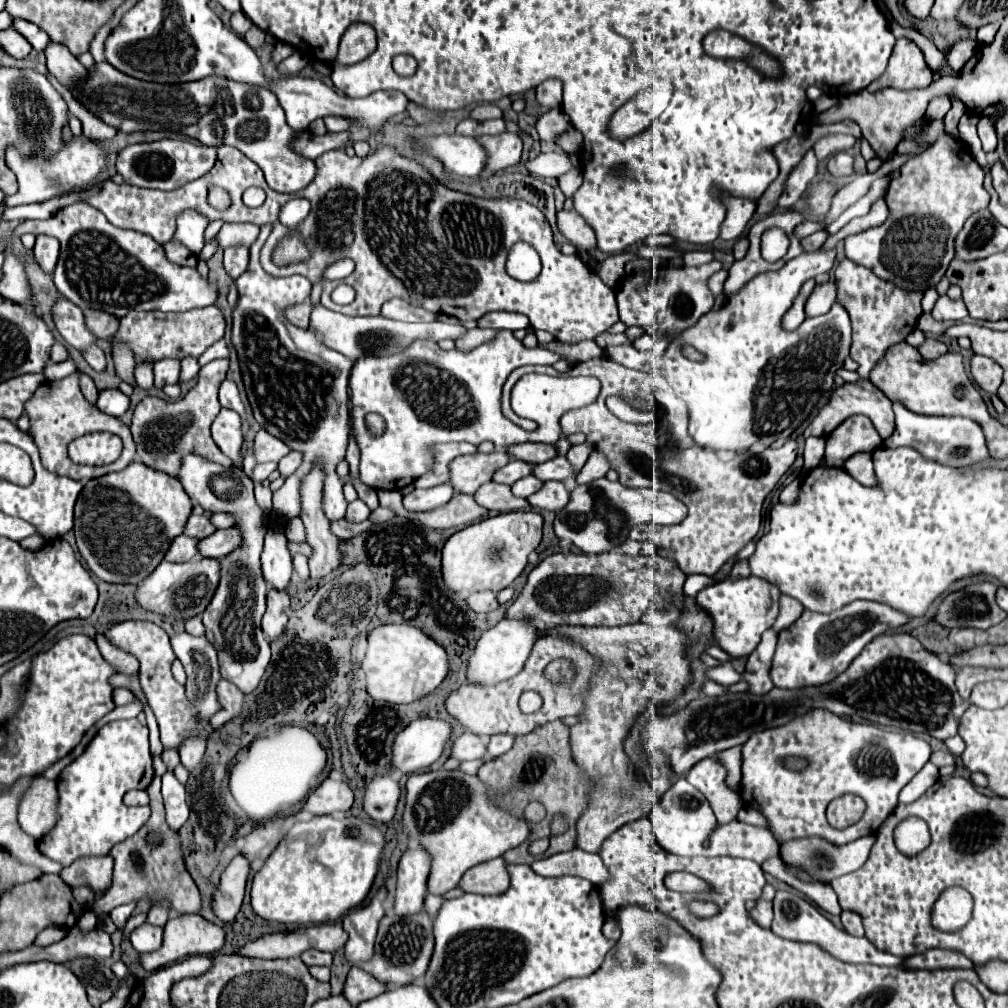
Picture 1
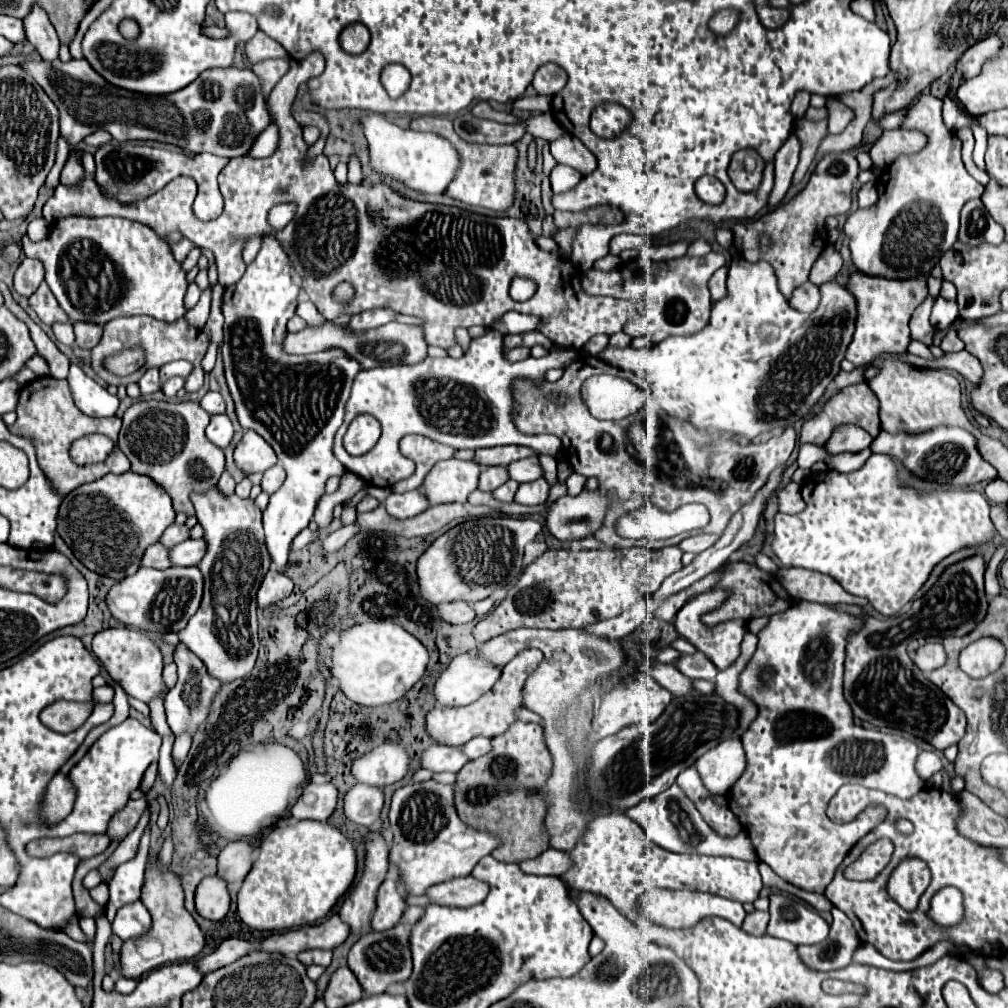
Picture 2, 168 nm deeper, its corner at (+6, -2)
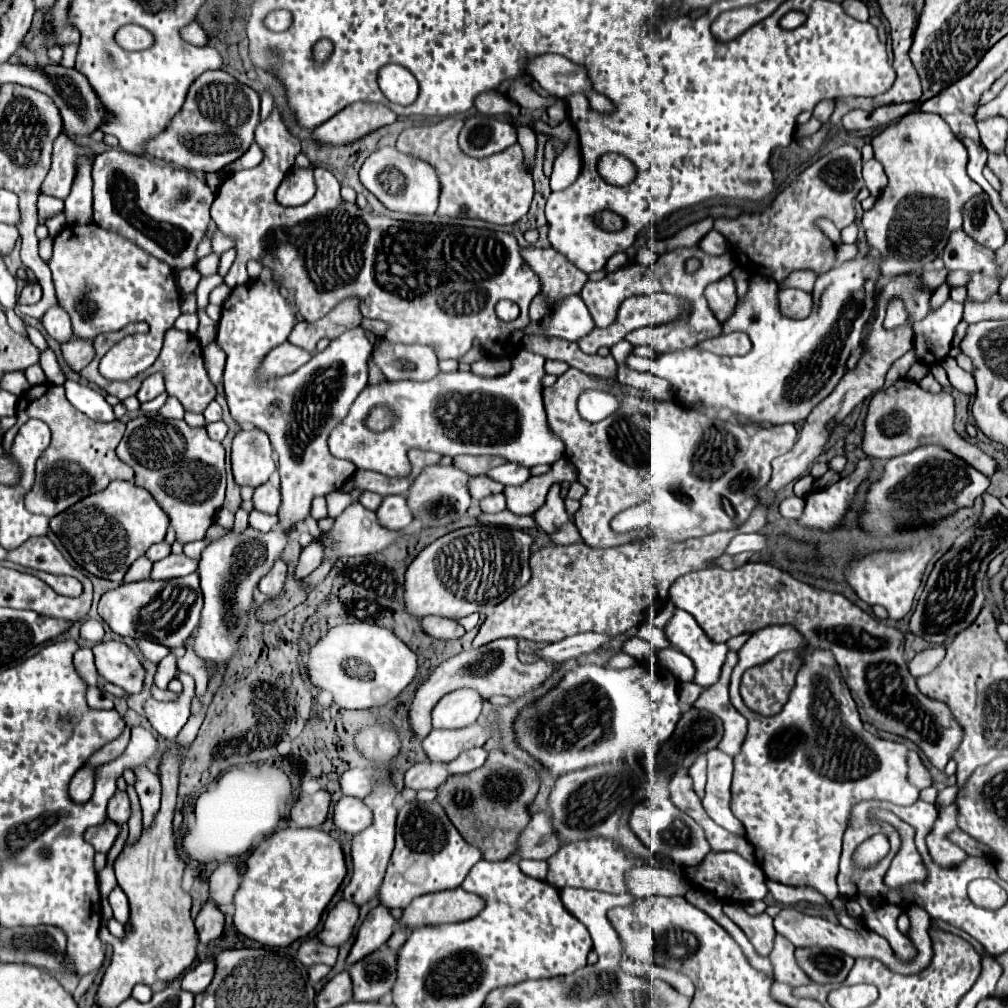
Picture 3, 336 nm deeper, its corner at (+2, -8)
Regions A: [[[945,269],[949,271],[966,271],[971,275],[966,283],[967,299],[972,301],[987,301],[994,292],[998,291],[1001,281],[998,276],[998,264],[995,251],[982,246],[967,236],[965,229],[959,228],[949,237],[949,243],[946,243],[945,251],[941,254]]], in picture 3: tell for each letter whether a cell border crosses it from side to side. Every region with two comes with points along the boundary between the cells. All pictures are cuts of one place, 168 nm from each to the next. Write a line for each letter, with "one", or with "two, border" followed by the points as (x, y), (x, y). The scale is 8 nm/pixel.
A: one

